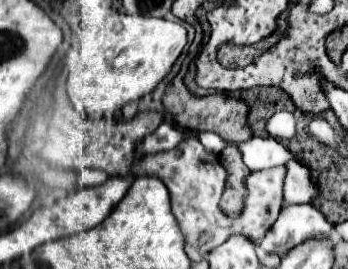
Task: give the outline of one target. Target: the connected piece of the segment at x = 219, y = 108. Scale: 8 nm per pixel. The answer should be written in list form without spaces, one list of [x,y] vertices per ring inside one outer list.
[[[180,78],[172,80],[176,90],[166,90],[164,94],[164,106],[170,110],[170,114],[174,116],[174,120],[184,126],[184,128],[194,128],[194,130],[210,130],[216,132],[218,136],[222,136],[224,140],[232,140],[232,142],[244,142],[252,138],[252,132],[246,126],[246,116],[248,116],[248,106],[240,100],[234,100],[226,94],[214,94],[214,96],[206,96],[206,98],[196,98],[188,92],[188,88],[182,84]]]

